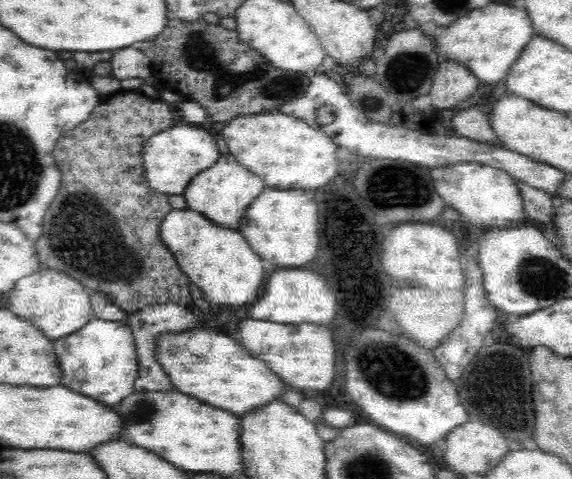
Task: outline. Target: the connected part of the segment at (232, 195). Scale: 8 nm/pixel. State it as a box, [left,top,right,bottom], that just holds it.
[184,153,265,228]

